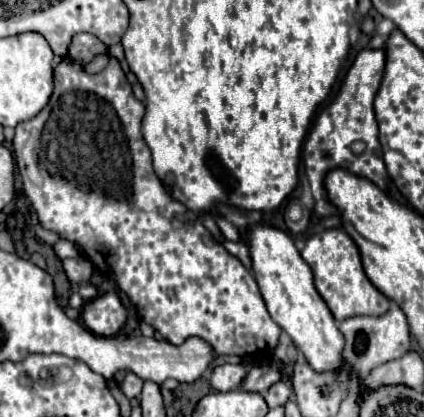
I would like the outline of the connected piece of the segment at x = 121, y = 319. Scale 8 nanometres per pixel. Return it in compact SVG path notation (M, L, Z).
M115 292L89 300L81 308L83 324L99 336L115 336L127 322L127 312Z

